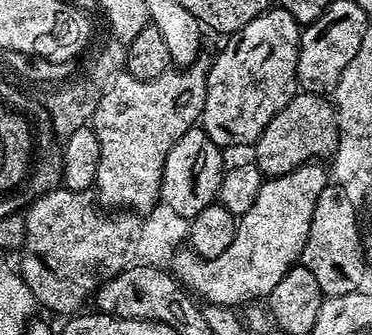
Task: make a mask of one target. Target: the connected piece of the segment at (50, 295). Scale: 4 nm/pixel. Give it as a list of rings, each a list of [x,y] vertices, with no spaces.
[[[57,188],[49,194],[44,194],[40,198],[35,199],[31,203],[33,206],[26,210],[24,214],[24,223],[26,224],[26,240],[22,249],[19,251],[20,266],[18,262],[18,273],[24,279],[24,283],[32,289],[32,295],[36,298],[37,303],[42,307],[45,306],[48,310],[53,310],[56,314],[64,314],[63,316],[72,316],[81,309],[80,305],[84,301],[91,299],[95,295],[96,289],[106,280],[110,280],[114,276],[118,276],[123,270],[129,270],[137,261],[136,251],[139,240],[139,230],[142,223],[141,217],[134,212],[102,212],[101,207],[94,201],[91,193],[82,190],[65,190]]]

